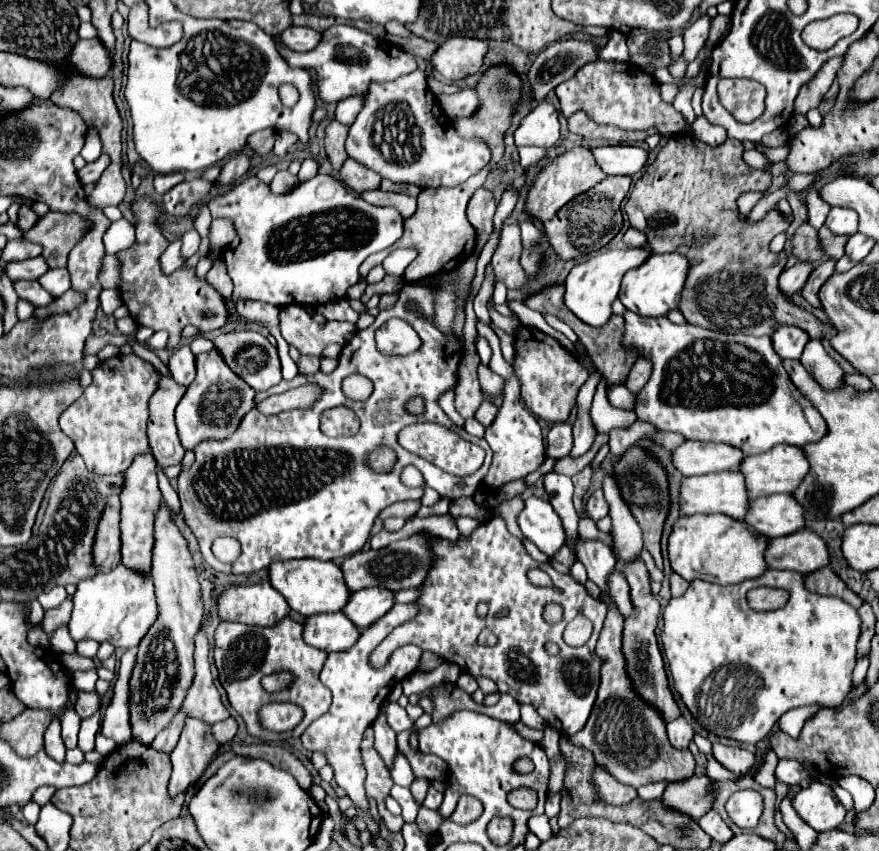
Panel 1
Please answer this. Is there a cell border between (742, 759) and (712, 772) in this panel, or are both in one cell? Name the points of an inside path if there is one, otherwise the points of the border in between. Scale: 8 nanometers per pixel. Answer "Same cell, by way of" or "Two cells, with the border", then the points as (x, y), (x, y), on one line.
Two cells, with the border (712, 755), (721, 766), (734, 772), (734, 775), (738, 777)

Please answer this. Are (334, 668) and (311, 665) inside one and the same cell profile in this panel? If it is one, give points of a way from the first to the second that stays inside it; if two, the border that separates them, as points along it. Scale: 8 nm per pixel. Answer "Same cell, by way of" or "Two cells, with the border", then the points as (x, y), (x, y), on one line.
Two cells, with the border (298, 739), (309, 727), (309, 724), (313, 723), (313, 720), (322, 716), (330, 708), (332, 692), (319, 680), (319, 674), (325, 665), (328, 653)

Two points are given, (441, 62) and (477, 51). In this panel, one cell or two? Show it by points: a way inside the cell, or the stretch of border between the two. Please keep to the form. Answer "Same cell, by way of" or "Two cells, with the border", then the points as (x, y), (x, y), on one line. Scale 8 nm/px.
Same cell, by way of (459, 57)

